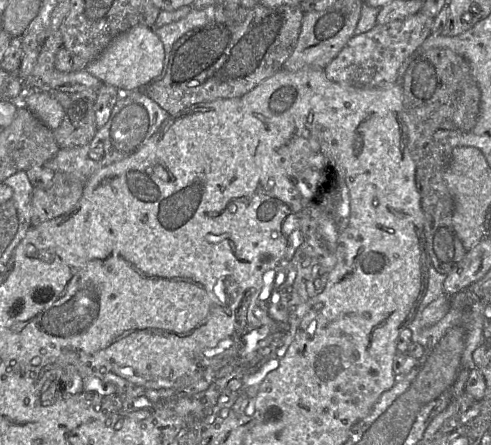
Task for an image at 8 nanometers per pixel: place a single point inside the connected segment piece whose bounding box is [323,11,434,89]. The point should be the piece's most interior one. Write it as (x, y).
(371, 59)

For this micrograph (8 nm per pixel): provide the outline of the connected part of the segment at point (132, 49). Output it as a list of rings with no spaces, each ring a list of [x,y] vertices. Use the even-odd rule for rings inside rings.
[[[137,25],[128,31],[115,37],[103,53],[94,61],[89,62],[86,71],[103,82],[103,84],[111,85],[118,89],[119,96],[123,92],[133,92],[141,90],[155,81],[155,78],[161,73],[164,64],[164,48],[161,40],[153,31],[144,25]]]

